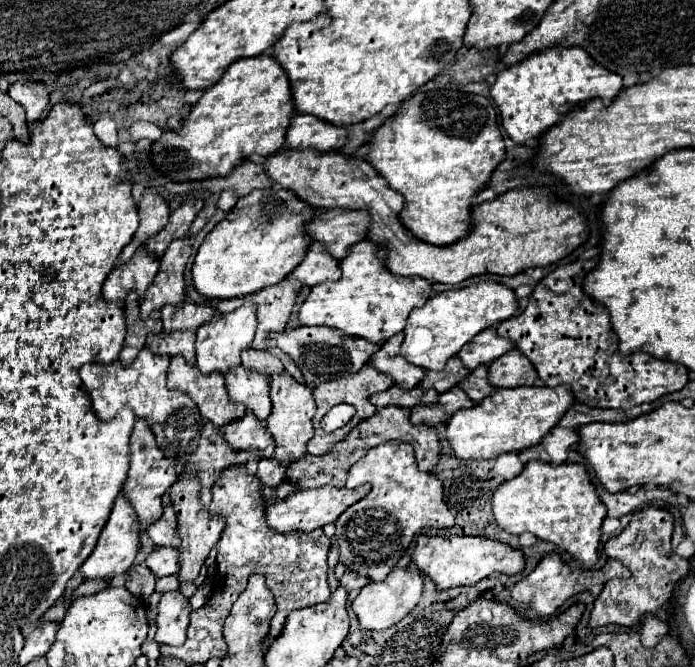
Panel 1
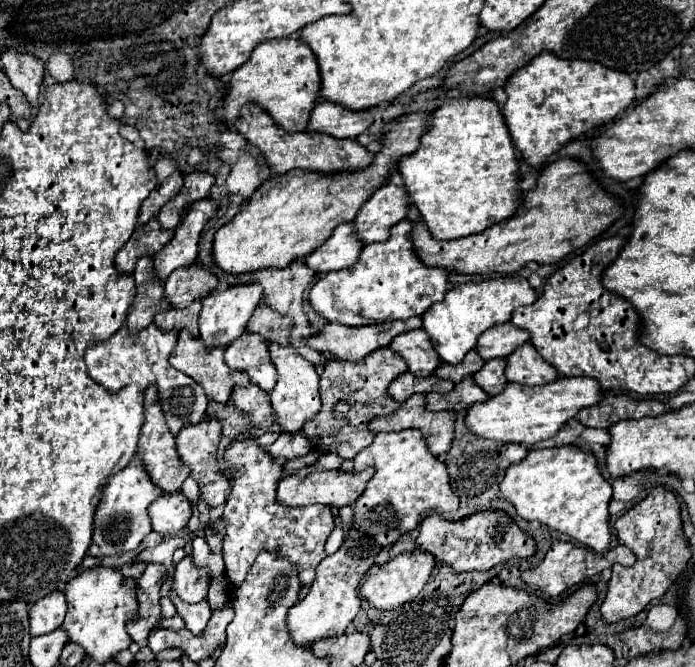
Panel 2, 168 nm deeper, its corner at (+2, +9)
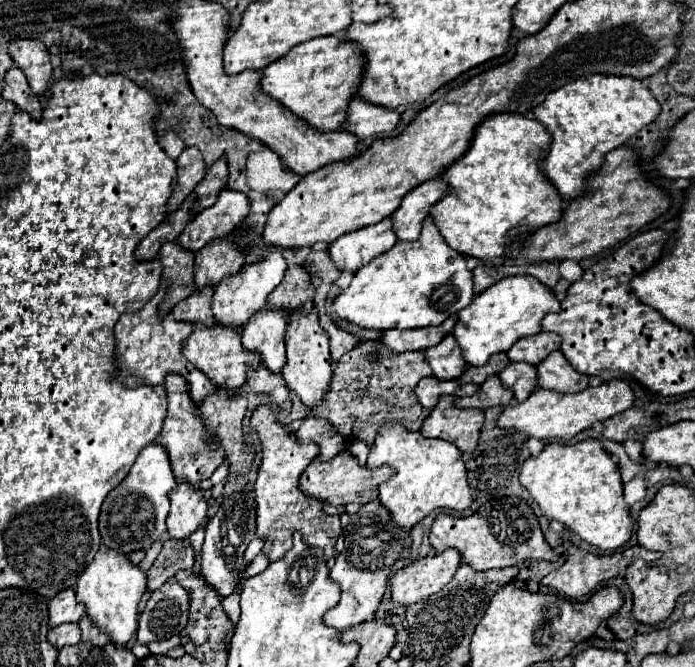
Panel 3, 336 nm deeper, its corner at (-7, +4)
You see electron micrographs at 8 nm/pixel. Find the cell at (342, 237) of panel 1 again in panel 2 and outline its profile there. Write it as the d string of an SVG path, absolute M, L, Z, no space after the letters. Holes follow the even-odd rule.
M384 184L376 190L358 210L354 218L354 230L360 242L384 242L388 240L388 228L406 218L408 196L398 184Z

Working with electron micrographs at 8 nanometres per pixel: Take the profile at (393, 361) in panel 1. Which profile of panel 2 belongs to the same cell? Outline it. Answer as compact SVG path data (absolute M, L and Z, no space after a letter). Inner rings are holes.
M420 330L398 334L390 342L390 348L406 360L408 370L414 376L430 376L440 364L440 358L436 358L436 350L432 350L432 342L428 342L428 336Z

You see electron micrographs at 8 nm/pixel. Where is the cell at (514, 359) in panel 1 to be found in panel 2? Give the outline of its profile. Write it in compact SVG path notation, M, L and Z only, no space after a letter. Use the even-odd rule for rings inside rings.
M532 344L518 346L508 358L506 358L506 370L504 370L508 382L524 384L524 386L536 386L546 384L550 380L556 380L558 372L540 358L540 354L534 350Z

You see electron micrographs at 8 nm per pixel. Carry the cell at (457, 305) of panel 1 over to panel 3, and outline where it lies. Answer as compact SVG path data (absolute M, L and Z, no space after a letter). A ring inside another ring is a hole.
M531 275L505 277L499 283L491 285L483 293L479 293L469 307L459 311L457 327L453 335L463 349L465 361L469 365L485 365L491 355L509 351L511 345L529 335L541 333L541 321L547 313L559 313L561 305L555 295Z

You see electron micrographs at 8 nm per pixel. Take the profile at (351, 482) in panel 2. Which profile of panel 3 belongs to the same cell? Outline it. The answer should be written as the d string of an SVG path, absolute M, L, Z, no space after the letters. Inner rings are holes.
M343 451L329 461L321 461L319 457L313 459L301 475L301 491L311 497L317 497L321 501L327 501L331 505L349 505L349 503L365 505L365 503L377 499L377 495L379 495L377 487L383 481L391 479L393 475L395 475L393 467L383 465L379 469L369 469L365 465L359 465L357 459L349 451Z

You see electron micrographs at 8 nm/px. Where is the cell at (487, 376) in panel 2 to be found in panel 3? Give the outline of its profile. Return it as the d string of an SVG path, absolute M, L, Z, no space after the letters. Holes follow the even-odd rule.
M511 363L499 377L505 387L515 391L517 401L525 401L537 389L537 369L529 363Z

